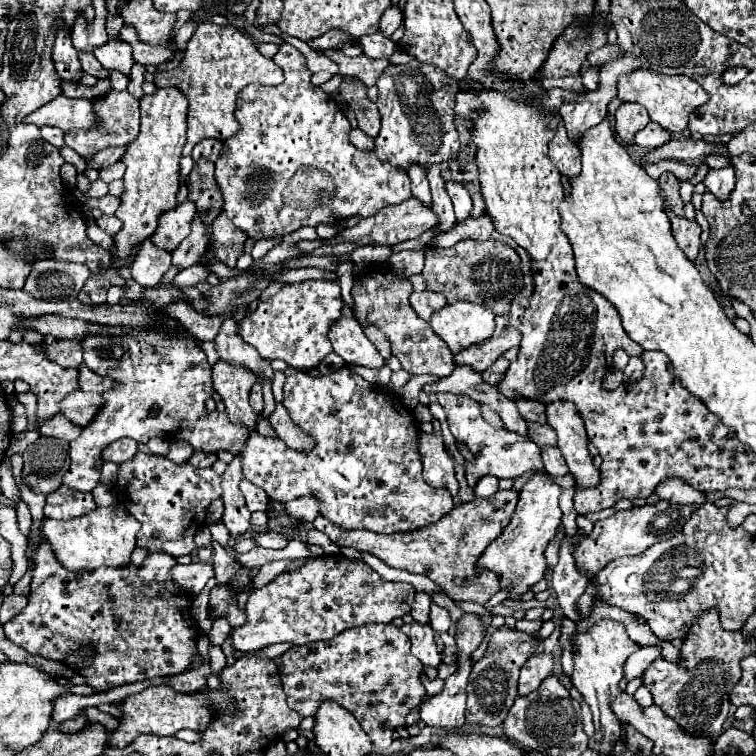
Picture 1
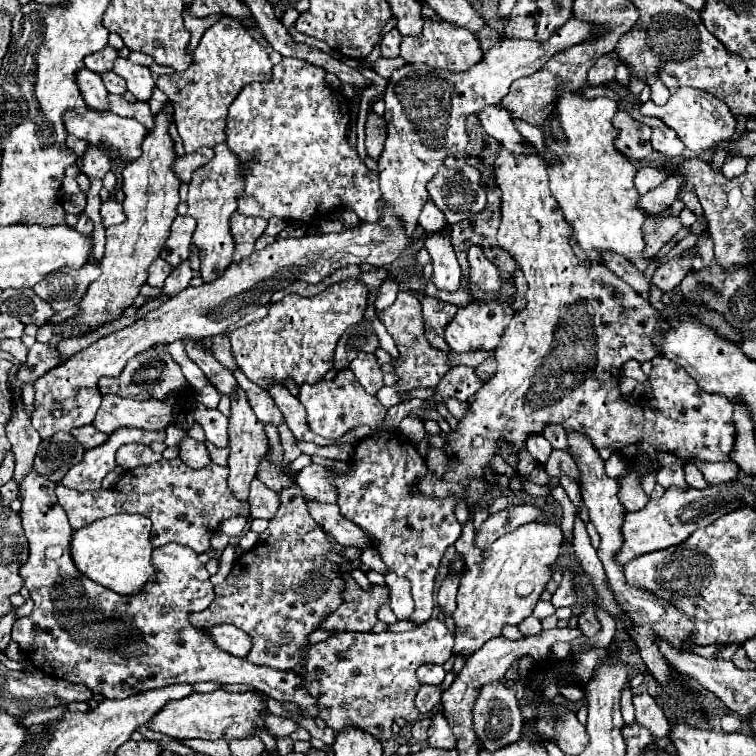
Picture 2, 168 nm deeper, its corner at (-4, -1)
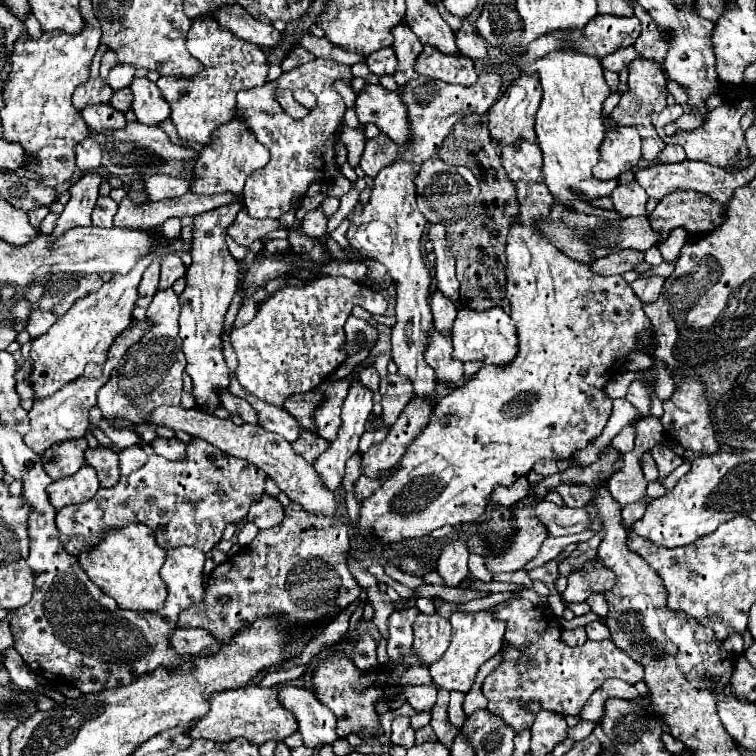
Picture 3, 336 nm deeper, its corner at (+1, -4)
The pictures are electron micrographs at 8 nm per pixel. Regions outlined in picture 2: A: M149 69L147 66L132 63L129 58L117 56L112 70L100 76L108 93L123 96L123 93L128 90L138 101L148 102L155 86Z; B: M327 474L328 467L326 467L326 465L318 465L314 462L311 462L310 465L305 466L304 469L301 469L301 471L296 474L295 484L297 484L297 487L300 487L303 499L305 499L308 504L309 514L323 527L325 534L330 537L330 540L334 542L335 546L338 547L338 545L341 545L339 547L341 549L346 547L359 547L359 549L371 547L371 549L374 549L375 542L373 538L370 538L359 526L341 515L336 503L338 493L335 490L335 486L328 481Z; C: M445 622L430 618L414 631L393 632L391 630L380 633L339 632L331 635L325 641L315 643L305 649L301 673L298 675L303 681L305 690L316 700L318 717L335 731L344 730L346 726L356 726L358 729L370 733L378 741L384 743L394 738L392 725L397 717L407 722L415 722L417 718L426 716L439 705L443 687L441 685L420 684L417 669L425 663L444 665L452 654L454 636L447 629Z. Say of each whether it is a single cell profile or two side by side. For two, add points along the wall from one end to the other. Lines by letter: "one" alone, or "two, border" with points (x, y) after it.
A: two, border (111, 70), (125, 82), (127, 89)
B: two, border (335, 502), (319, 503), (313, 501), (308, 504)
C: two, border (420, 684), (415, 695), (415, 705), (421, 715)

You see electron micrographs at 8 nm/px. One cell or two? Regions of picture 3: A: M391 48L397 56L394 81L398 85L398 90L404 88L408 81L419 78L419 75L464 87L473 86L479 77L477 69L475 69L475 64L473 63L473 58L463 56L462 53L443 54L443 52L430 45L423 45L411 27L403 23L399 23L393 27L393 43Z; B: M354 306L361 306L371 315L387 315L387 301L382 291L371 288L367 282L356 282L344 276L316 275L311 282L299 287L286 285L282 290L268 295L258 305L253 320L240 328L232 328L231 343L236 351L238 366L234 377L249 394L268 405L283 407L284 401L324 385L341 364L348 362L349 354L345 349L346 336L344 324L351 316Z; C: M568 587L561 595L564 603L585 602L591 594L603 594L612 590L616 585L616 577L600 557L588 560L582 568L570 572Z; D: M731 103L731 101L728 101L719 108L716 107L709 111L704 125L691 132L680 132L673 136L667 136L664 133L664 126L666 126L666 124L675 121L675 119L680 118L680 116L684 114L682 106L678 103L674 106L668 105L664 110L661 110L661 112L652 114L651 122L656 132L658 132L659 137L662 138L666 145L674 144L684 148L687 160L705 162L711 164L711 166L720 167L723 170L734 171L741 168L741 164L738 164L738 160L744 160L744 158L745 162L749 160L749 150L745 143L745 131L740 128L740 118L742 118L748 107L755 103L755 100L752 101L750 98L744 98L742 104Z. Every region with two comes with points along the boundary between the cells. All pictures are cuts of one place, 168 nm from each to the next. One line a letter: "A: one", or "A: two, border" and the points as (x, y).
A: two, border (423, 45), (413, 66), (419, 74)
B: one
C: one
D: one

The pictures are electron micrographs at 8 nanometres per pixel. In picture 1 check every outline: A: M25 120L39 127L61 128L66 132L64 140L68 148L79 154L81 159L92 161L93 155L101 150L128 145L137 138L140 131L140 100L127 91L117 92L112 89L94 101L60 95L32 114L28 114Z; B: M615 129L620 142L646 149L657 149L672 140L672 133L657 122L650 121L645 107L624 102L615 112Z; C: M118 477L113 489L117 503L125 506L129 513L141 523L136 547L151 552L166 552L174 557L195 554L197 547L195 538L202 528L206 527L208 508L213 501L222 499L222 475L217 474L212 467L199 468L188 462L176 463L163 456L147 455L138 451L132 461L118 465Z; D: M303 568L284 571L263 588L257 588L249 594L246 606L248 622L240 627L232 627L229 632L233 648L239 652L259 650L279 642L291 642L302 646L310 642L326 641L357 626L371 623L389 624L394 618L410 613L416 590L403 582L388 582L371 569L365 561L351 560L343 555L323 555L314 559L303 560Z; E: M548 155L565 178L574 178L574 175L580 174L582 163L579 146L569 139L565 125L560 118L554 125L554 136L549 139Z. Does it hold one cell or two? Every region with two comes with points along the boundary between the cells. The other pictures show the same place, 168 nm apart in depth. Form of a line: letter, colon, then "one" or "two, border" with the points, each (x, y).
A: two, border (93, 101), (93, 108), (100, 119), (99, 124), (95, 128), (75, 128), (66, 133)
B: two, border (650, 121), (633, 137), (634, 143)
C: one
D: one
E: one

